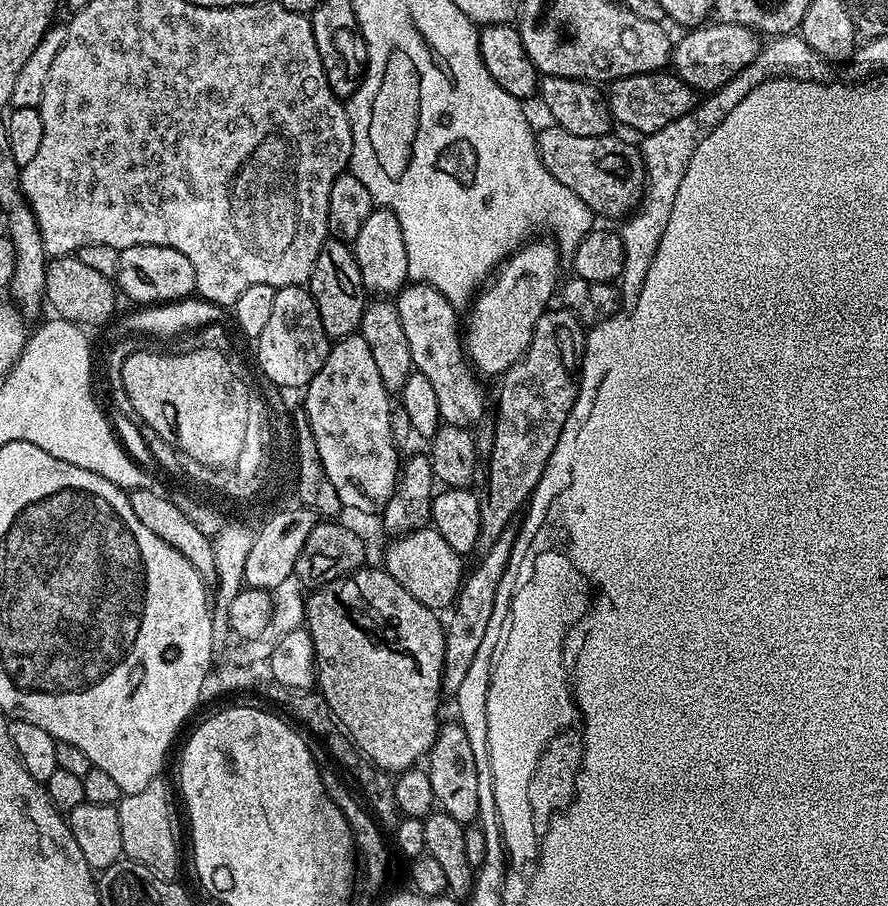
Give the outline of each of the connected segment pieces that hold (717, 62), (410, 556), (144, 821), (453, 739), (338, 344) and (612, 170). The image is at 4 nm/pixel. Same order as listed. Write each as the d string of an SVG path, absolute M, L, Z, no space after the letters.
M712 22L683 34L685 36L672 45L670 68L683 84L689 84L700 94L711 94L730 82L742 69L753 64L762 51L761 37L755 30L737 24Z
M425 526L416 532L407 533L391 541L393 544L384 552L382 567L403 586L418 602L433 610L451 609L456 602L460 587L466 577L466 567L461 553L450 547L450 542L438 534L438 530Z
M160 778L154 779L150 786L146 786L146 790L127 793L115 805L115 810L122 826L124 856L135 864L146 866L146 870L150 870L158 878L172 880L180 868L180 844L176 841L176 808L162 781Z
M441 723L436 731L436 740L426 757L426 771L439 811L450 814L450 818L462 825L471 825L479 814L479 770L475 765L473 747L460 724Z
M359 334L335 341L328 349L326 362L322 362L322 370L314 374L308 387L303 389L302 396L302 407L310 422L312 437L318 448L318 458L326 470L326 478L330 478L330 486L338 490L341 505L345 509L353 508L356 512L383 509L400 479L402 456L396 451L390 434L390 414L394 404L393 401L388 401L391 400L390 394L386 386L382 386L382 377L378 374L374 357L370 355L370 346L366 346Z
M555 126L536 132L536 148L542 162L566 190L574 190L597 217L624 218L639 205L646 187L644 157L634 143L619 140L616 134L582 138Z

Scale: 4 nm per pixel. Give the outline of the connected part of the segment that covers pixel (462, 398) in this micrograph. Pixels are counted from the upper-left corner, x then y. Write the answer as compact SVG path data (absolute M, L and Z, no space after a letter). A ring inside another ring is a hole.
M409 282L400 289L394 303L398 318L402 318L402 330L406 333L406 343L410 345L410 358L415 371L426 374L437 389L452 387L456 400L472 412L480 404L480 392L476 384L467 376L470 372L466 363L461 337L458 335L457 309L443 294L429 284Z

